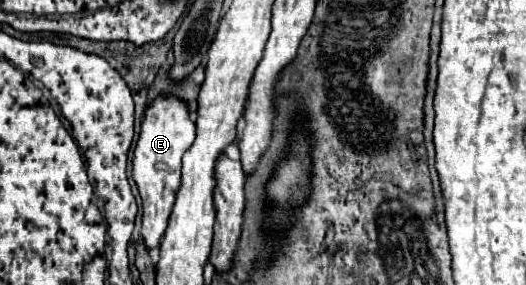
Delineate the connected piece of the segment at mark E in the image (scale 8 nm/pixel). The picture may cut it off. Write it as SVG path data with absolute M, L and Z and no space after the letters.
M157 98L151 104L151 108L145 110L133 158L133 180L139 188L139 196L143 202L141 236L147 250L153 250L161 244L177 188L181 186L181 158L189 150L193 140L195 140L195 124L189 120L189 110L181 100Z

